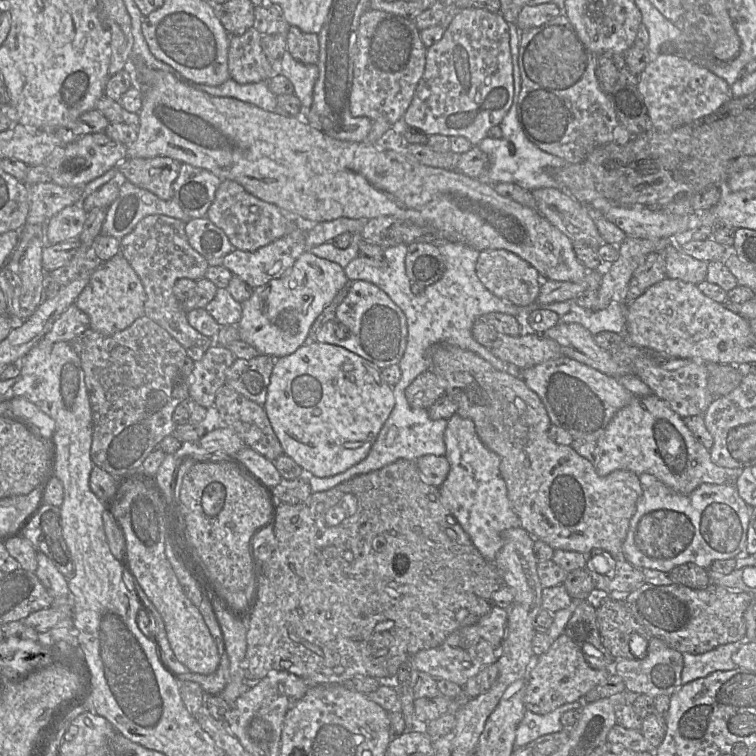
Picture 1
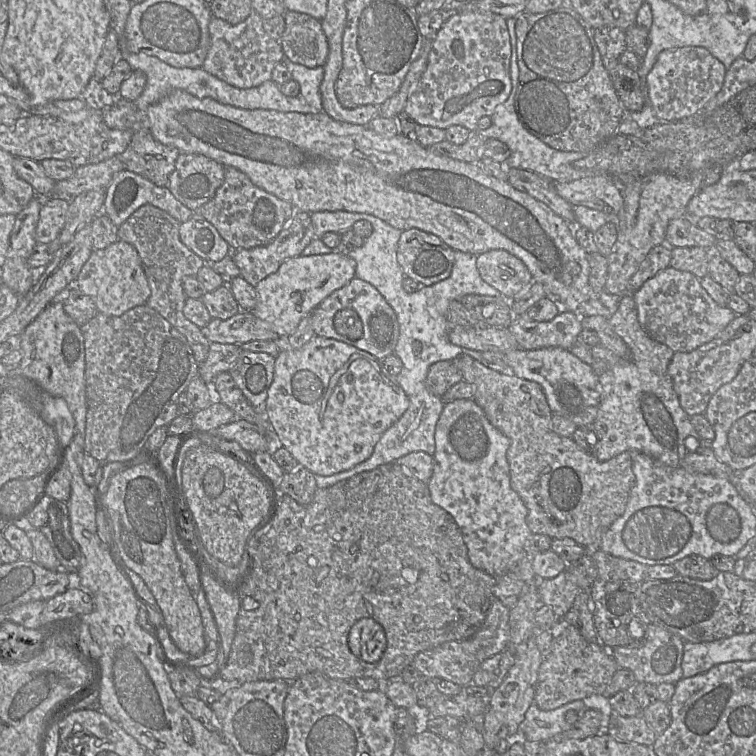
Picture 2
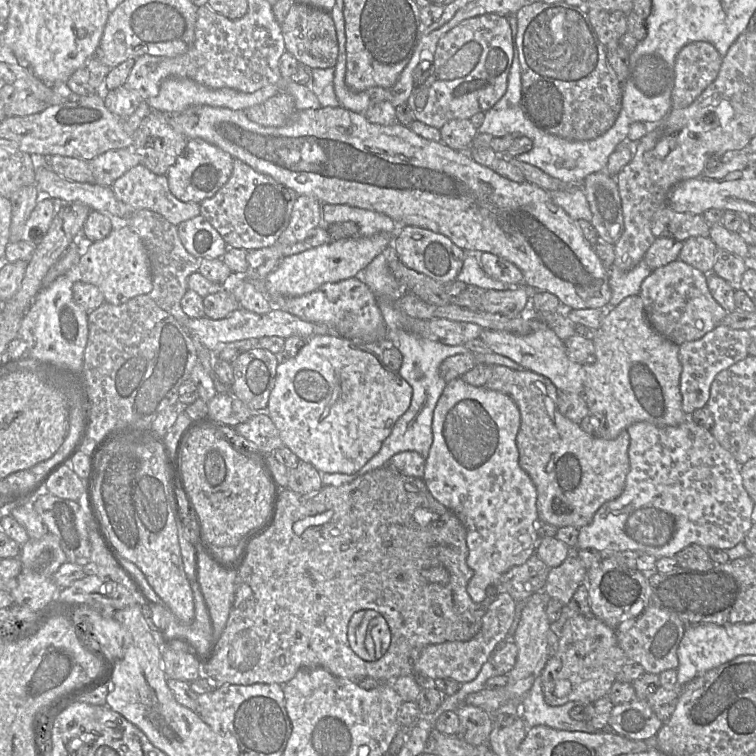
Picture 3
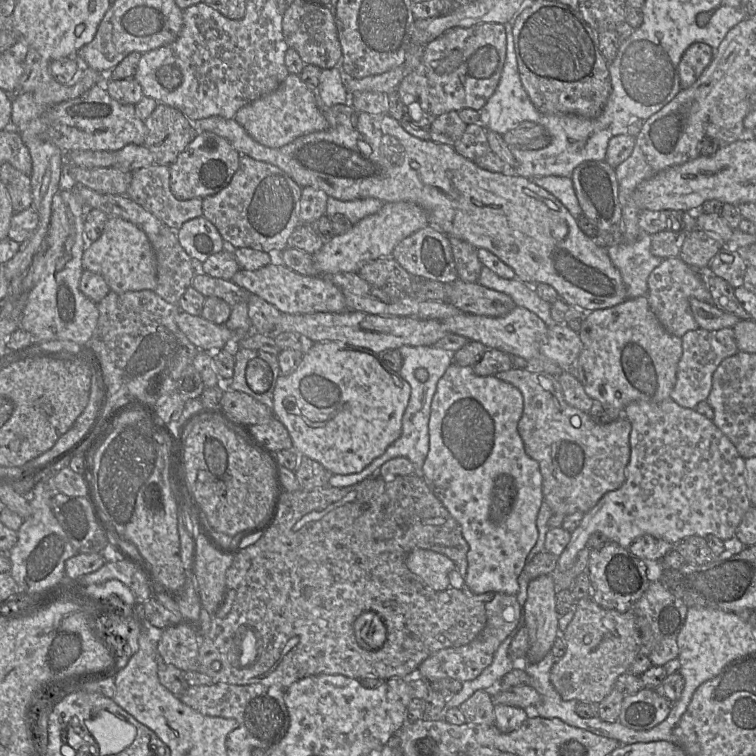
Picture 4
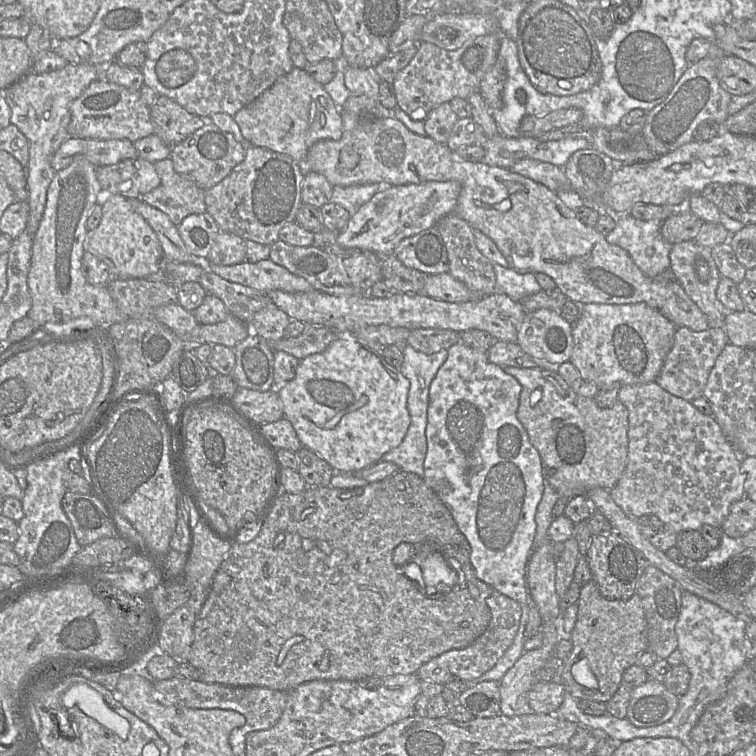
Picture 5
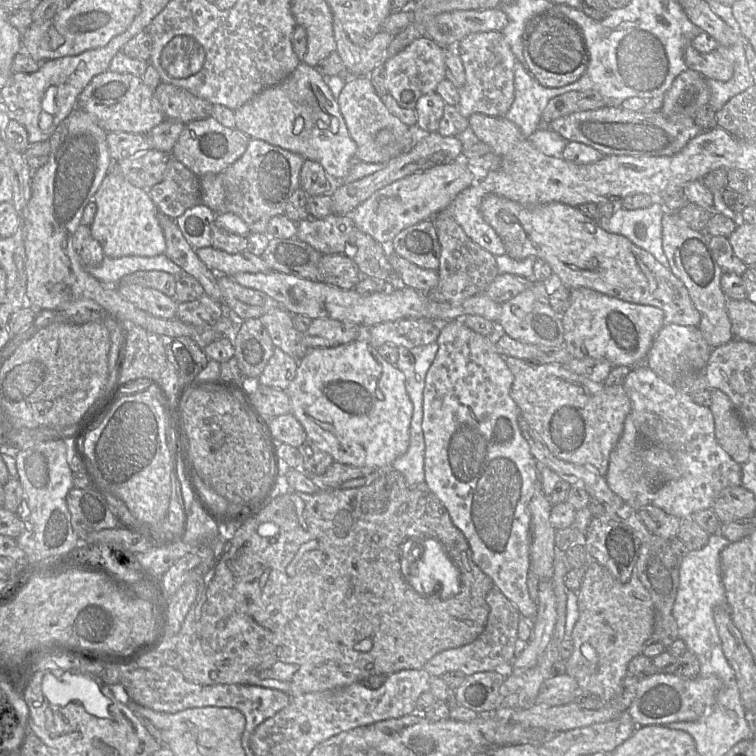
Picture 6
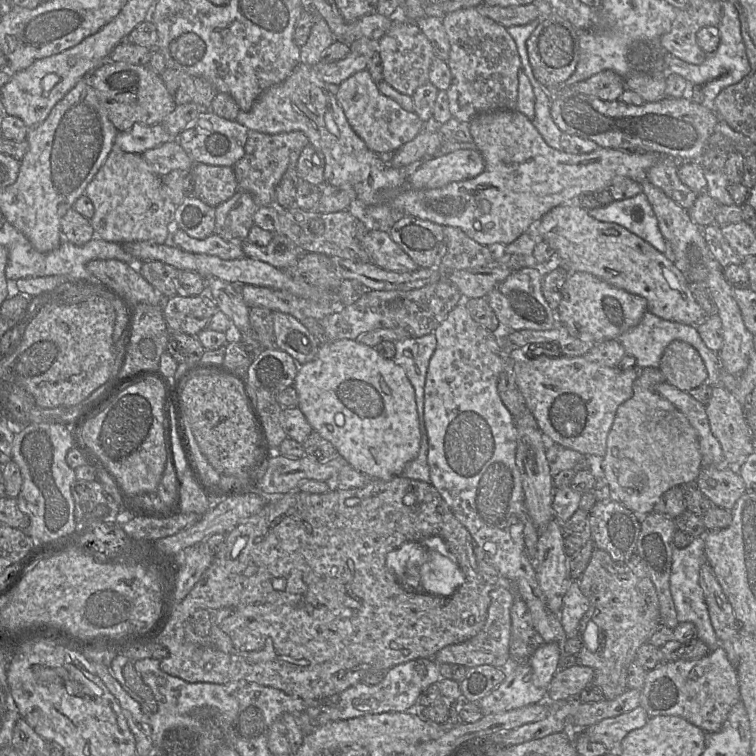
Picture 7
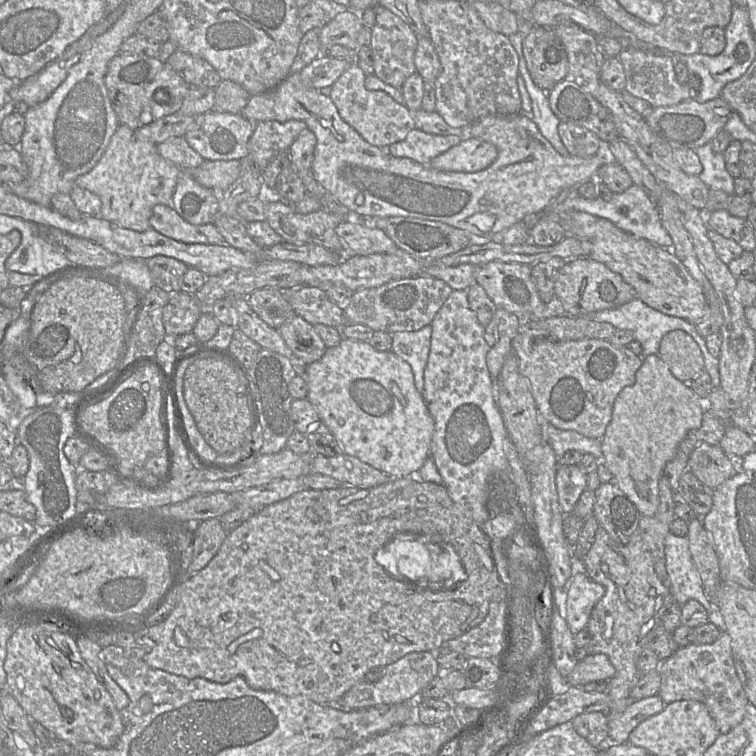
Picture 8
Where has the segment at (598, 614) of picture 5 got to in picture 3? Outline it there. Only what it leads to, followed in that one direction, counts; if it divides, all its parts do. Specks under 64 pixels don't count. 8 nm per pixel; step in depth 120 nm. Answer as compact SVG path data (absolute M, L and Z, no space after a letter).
M573 615L559 635L559 647L541 672L544 699L550 706L561 706L570 701L590 704L608 695L617 674L628 662L618 645L616 630L596 617Z

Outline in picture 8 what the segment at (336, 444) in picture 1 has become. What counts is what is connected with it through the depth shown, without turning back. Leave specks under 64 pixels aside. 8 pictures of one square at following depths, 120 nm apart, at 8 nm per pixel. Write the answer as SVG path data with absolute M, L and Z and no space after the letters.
M343 337L336 346L327 348L318 361L305 366L302 371L299 371L299 373L303 374L307 383L307 399L317 411L320 422L327 426L331 431L343 453L354 456L362 462L391 475L393 478L416 477L417 472L430 456L434 421L427 408L424 396L416 389L412 368L406 361L395 355L392 350L377 351L366 341Z

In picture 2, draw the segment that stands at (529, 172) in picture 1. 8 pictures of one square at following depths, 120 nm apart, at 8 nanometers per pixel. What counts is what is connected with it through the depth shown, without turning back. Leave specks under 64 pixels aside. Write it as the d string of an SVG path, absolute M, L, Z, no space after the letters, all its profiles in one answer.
M516 17L507 18L506 20L510 41L511 41L511 62L510 62L510 75L511 75L511 92L508 99L499 104L493 114L491 115L490 127L480 130L478 133L481 137L489 140L495 139L503 142L509 148L511 154L505 163L505 167L518 168L532 171L552 182L568 183L578 179L582 179L588 176L600 175L594 174L594 172L584 171L576 169L573 163L583 157L589 152L571 152L571 151L560 151L556 150L547 144L540 146L541 141L539 138L532 135L532 133L525 128L521 127L521 117L519 112L519 89L518 89L518 77L519 77L519 65L517 57L517 36L516 36Z

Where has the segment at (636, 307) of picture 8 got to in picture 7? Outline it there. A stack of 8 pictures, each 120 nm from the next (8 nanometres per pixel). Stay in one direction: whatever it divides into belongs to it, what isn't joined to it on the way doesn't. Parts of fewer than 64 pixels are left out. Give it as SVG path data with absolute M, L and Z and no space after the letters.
M647 310L640 322L620 335L618 340L623 345L625 354L631 355L635 358L636 367L638 369L648 367L659 368L661 357L667 345L674 340L684 341L692 345L702 358L707 371L707 383L711 386L720 385L721 369L717 353L710 350L704 344L696 325L686 325L674 321L668 321L652 314Z

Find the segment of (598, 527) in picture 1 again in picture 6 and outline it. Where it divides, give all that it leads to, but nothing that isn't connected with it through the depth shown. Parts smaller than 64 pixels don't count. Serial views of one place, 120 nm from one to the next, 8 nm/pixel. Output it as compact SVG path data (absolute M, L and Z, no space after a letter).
M514 357L505 359L514 376L510 394L519 408L520 416L529 423L549 451L561 460L584 465L605 477L610 453L622 434L626 417L631 412L631 402L623 385L608 386L604 382L593 382L562 364L534 364Z

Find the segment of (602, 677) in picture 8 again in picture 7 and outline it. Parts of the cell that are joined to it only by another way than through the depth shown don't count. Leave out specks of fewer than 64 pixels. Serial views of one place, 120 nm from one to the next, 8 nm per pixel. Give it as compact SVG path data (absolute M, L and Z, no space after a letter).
M576 664L558 670L548 686L546 701L555 703L577 698L583 688L592 683L593 678L593 669L583 665Z

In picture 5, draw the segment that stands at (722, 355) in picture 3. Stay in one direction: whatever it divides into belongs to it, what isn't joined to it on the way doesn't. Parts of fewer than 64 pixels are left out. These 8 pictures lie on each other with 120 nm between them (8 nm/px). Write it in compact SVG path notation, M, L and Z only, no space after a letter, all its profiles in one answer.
M684 326L676 327L673 346L665 358L657 383L670 394L692 402L702 395L716 359L728 343L724 326L710 327L700 332Z

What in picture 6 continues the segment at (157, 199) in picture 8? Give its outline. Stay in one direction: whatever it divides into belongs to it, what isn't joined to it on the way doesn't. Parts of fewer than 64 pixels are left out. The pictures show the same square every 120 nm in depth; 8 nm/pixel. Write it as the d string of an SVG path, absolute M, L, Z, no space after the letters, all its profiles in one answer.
M111 168L94 194L93 202L97 211L90 225L91 234L101 245L104 256L153 257L165 253L166 242L158 222L159 211L148 190L134 186Z

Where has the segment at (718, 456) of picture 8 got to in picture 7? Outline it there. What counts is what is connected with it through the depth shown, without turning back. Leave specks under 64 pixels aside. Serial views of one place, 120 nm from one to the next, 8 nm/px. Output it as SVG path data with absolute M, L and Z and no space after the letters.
M729 467L701 468L694 484L714 506L730 511L747 490L740 474Z

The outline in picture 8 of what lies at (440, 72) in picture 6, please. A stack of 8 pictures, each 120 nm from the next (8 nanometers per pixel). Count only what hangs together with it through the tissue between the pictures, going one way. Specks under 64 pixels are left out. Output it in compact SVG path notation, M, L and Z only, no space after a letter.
M377 6L376 21L371 31L370 47L374 56L374 74L384 83L401 89L406 79L416 72L414 56L418 38L397 15Z

